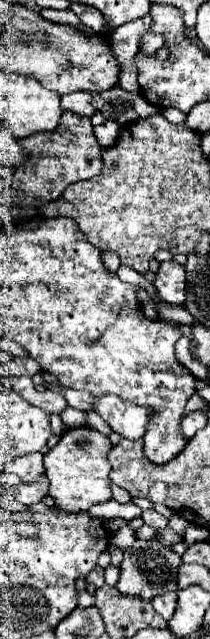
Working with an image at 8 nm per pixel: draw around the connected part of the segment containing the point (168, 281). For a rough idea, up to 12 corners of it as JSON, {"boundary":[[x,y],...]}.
{"boundary":[[176,261],[160,265],[152,285],[164,303],[184,305],[186,273]]}

